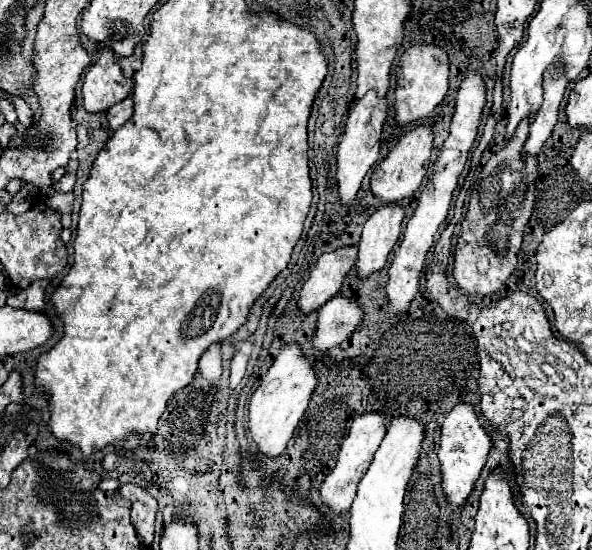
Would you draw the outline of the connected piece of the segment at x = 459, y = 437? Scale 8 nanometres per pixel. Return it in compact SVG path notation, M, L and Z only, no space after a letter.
M459 402L447 416L441 426L441 446L439 446L439 460L443 472L443 490L453 508L461 508L467 496L473 490L475 480L479 478L481 468L487 462L487 454L491 450L491 438L483 424L477 418L477 412L471 404Z

